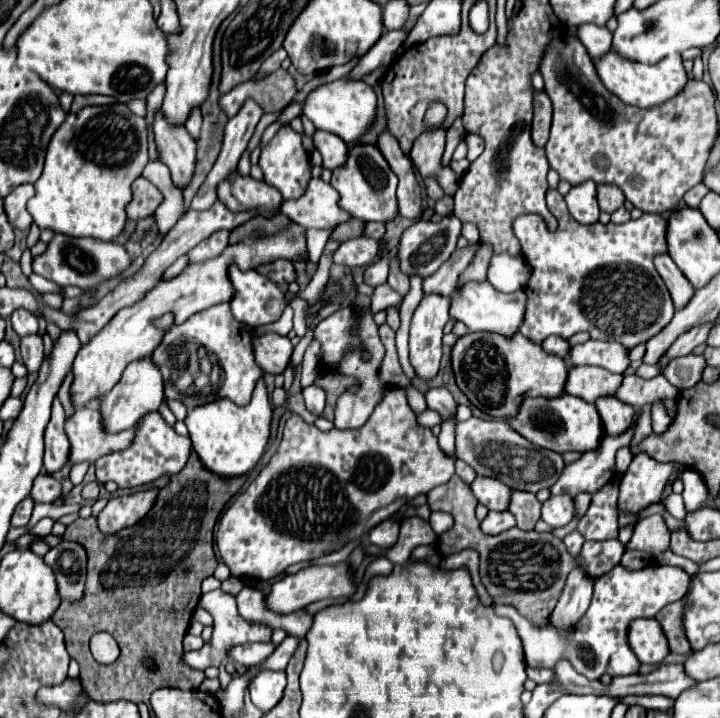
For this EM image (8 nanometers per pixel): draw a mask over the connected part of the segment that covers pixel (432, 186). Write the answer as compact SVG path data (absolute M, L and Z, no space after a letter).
M424 177L422 181L424 181L424 185L426 185L426 193L428 193L428 197L432 197L434 201L438 201L438 199L444 195L444 191L442 191L442 187L438 185L436 177Z

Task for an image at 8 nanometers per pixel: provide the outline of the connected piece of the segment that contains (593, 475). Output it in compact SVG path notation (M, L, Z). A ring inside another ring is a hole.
M638 413L632 419L632 427L620 435L604 435L600 447L596 451L584 453L578 461L564 467L560 479L550 489L552 495L572 495L576 497L582 491L594 493L614 479L616 467L614 457L620 447L628 447L634 435L634 427L638 421Z

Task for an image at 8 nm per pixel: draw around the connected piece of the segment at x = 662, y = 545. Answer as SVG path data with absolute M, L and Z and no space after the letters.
M650 515L639 519L638 525L633 529L632 541L628 543L628 549L642 549L650 553L652 557L658 557L669 549L670 529L662 515Z

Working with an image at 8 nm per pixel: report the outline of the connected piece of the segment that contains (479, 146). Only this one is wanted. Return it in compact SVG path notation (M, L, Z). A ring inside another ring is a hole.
M466 135L466 143L468 143L468 161L478 159L484 151L484 139L480 139L480 135Z

